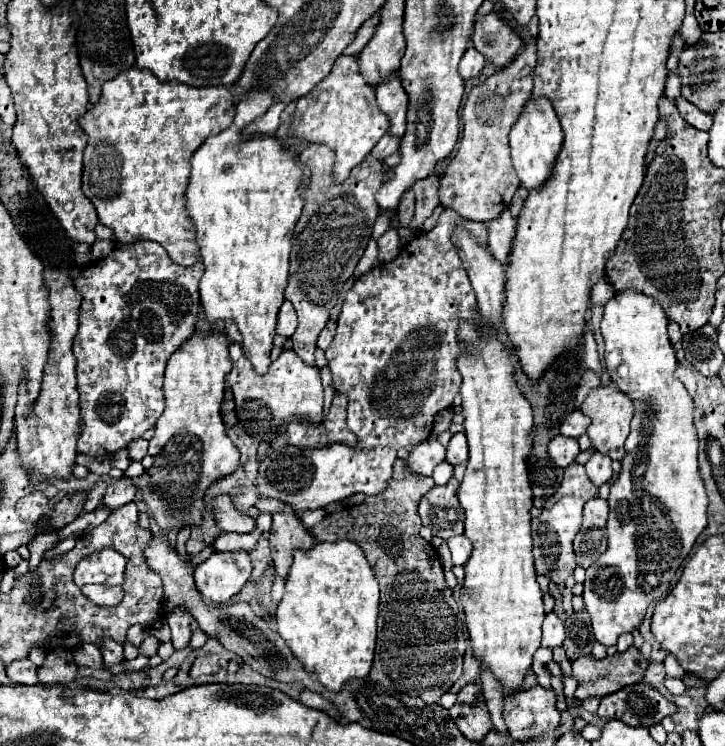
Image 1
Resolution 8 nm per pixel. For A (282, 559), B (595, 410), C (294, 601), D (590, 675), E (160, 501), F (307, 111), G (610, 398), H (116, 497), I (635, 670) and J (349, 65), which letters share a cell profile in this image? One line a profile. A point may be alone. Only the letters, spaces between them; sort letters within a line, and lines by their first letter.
A
B G
C
D I
E
F J
H

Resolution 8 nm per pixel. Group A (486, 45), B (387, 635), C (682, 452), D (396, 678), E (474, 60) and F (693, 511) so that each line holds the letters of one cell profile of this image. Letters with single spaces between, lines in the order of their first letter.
A
B D
C F
E

